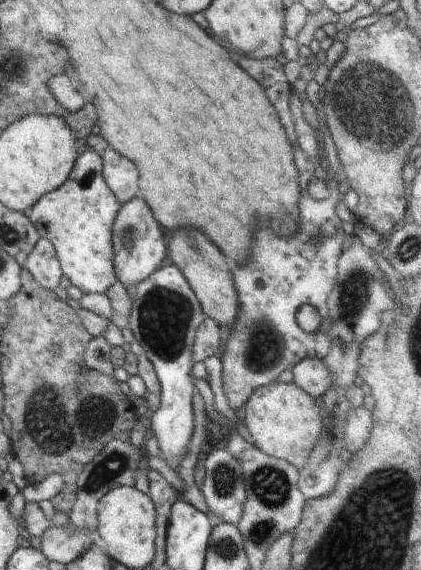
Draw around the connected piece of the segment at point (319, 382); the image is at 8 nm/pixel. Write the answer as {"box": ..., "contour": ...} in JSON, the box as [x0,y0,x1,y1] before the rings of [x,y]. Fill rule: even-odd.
{"box":[290,357,331,399],"contour":[[[305,357],[290,371],[293,375],[292,382],[314,399],[323,395],[331,386],[330,370],[323,358]]]}

